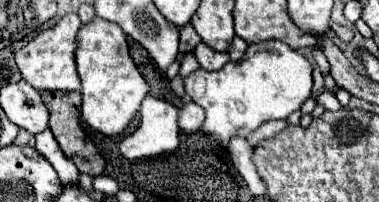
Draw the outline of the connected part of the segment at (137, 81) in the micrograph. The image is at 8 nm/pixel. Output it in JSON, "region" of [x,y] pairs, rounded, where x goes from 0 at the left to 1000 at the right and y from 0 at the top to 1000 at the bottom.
{"region":[[[245,84],[235,114],[214,124],[203,163],[203,262],[198,262],[203,351],[214,381],[219,460],[219,550],[214,579],[235,629],[256,639],[272,668],[314,668],[361,569],[372,500],[393,460],[393,421],[377,371],[361,351],[340,233],[335,173],[277,94]]]}

